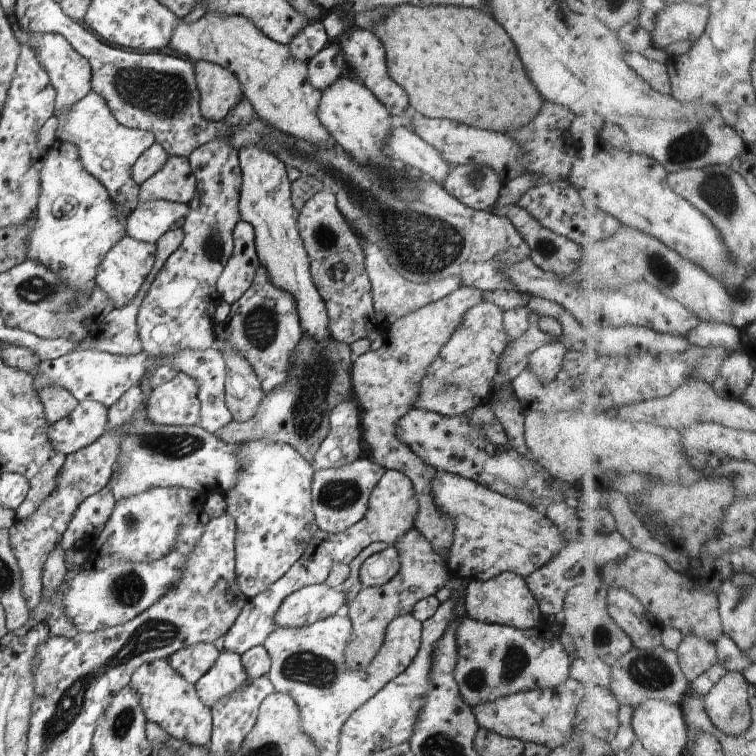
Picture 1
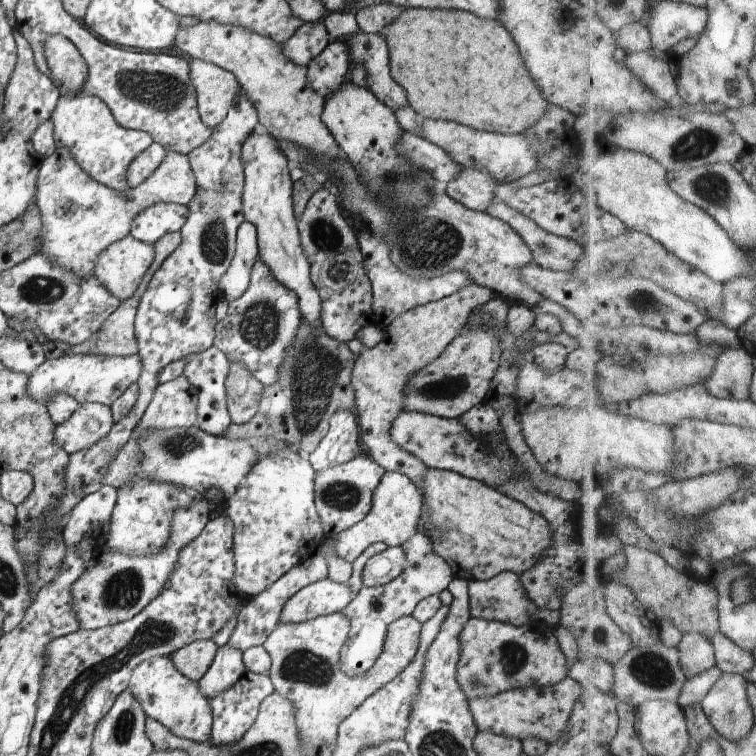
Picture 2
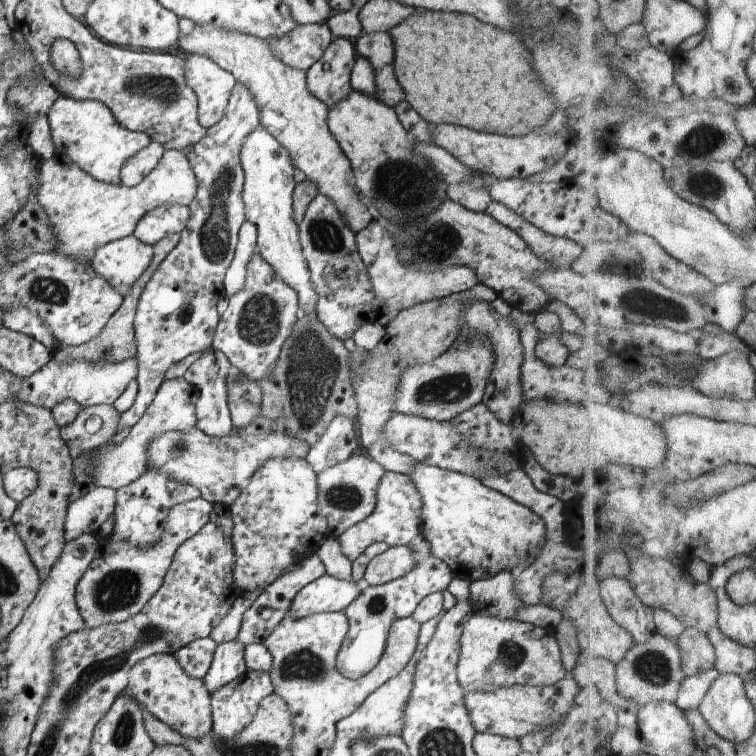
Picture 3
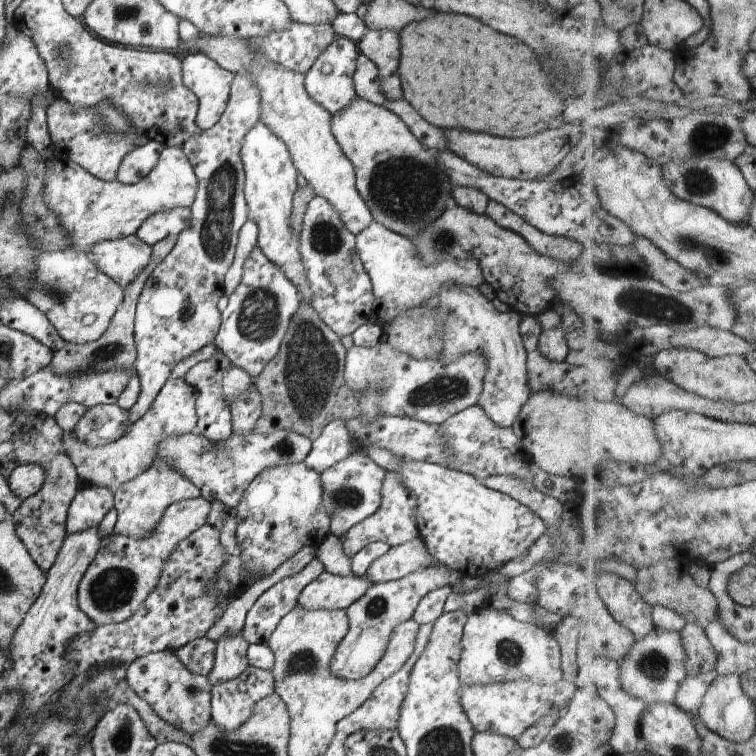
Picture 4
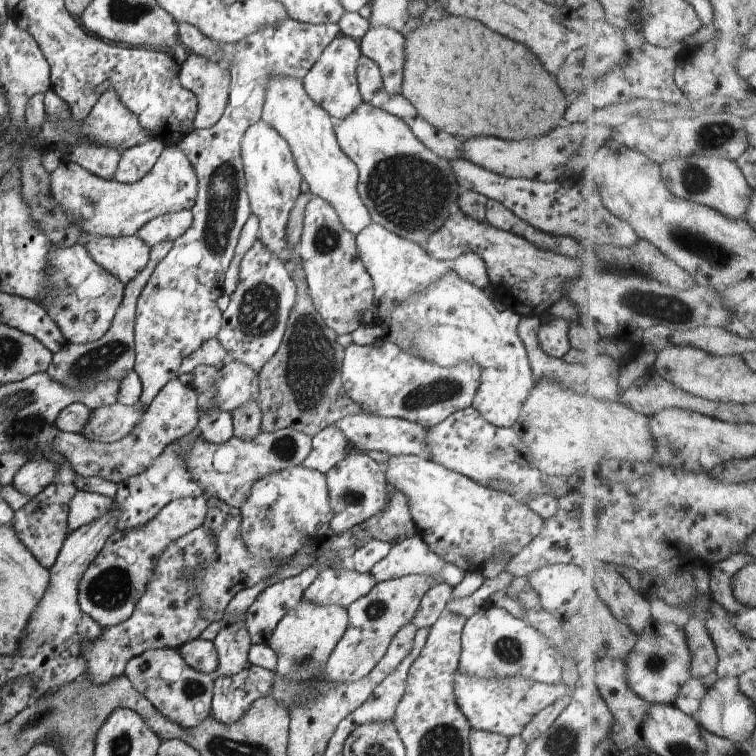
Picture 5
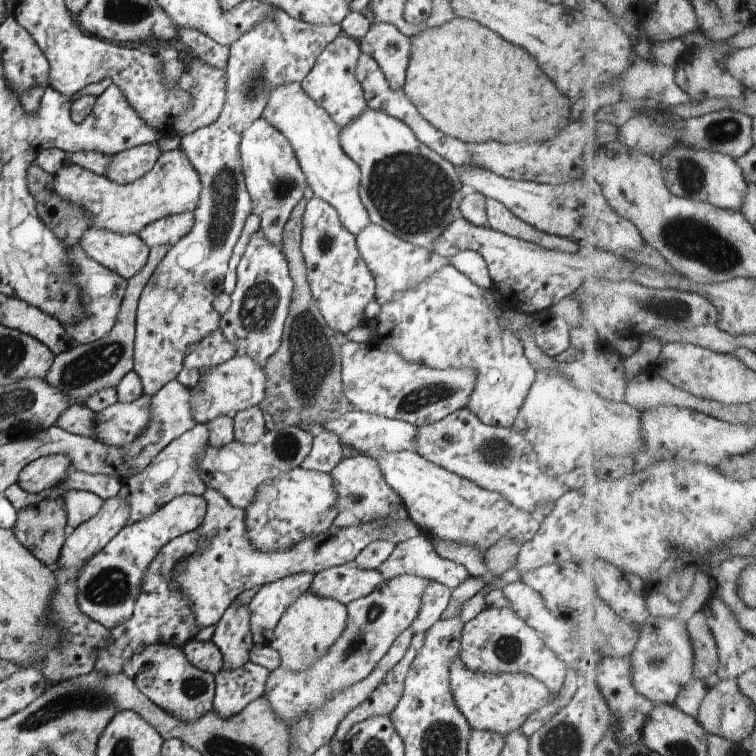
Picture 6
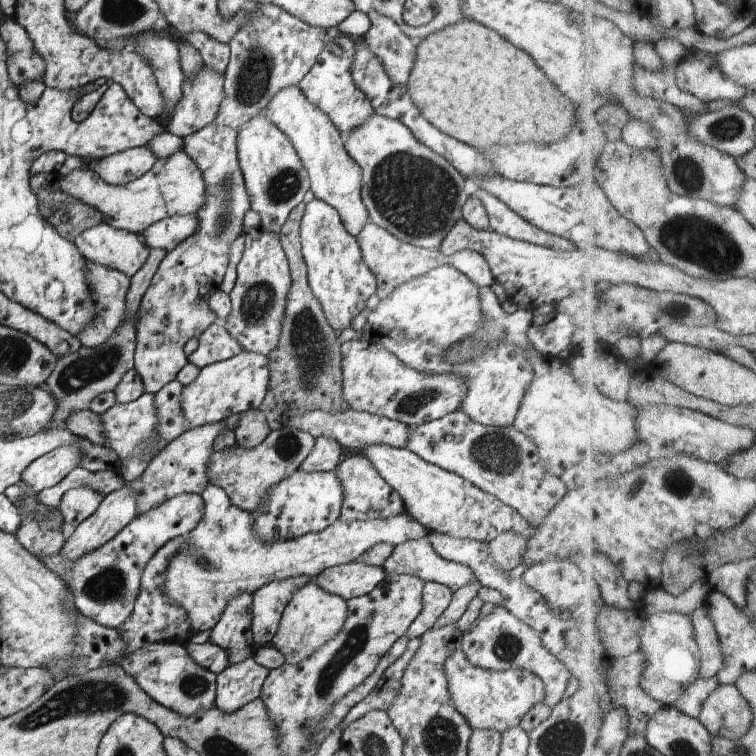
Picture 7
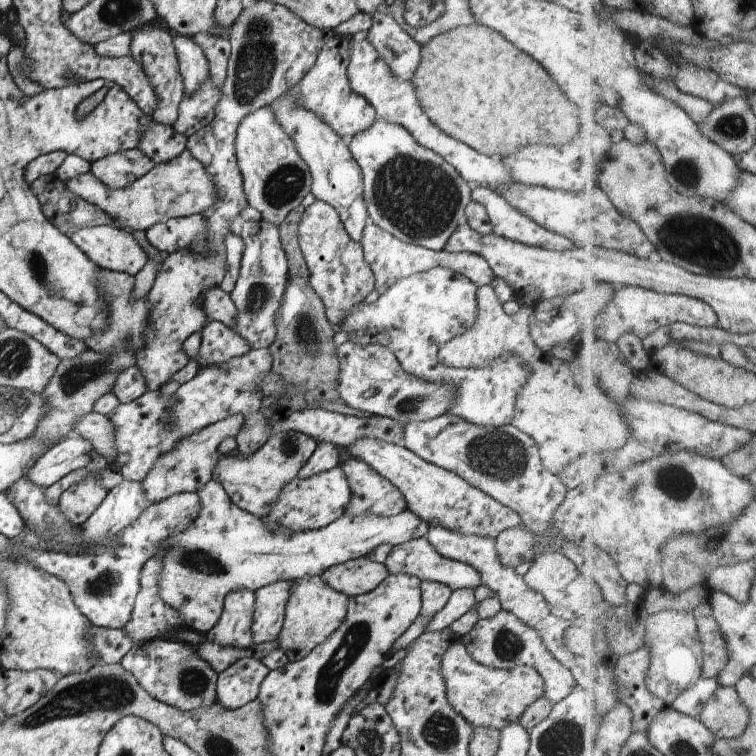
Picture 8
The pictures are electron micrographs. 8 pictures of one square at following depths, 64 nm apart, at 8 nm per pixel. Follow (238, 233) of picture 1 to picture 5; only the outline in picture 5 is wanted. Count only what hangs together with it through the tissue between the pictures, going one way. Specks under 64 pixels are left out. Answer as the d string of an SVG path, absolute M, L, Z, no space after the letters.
M251 215L240 231L233 259L229 264L228 270L225 272L225 279L223 282L224 294L231 295L236 290L239 281L240 261L258 238L259 220L254 215Z

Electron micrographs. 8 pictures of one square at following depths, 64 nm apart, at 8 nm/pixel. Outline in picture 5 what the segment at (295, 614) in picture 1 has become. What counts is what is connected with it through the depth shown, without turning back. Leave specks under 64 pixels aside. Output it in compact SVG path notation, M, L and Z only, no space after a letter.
M322 568L320 574L304 591L303 600L317 605L338 605L347 609L355 600L365 597L376 583L370 573Z

